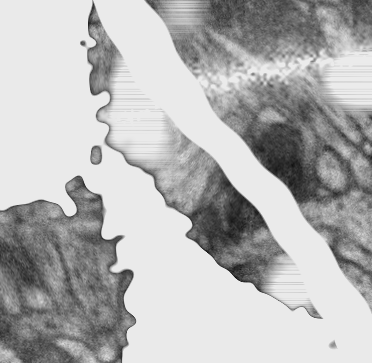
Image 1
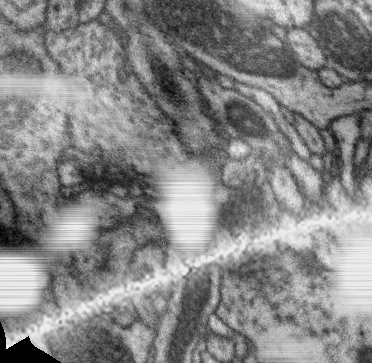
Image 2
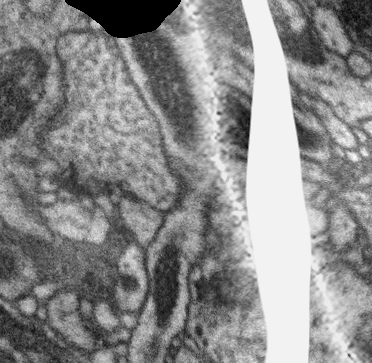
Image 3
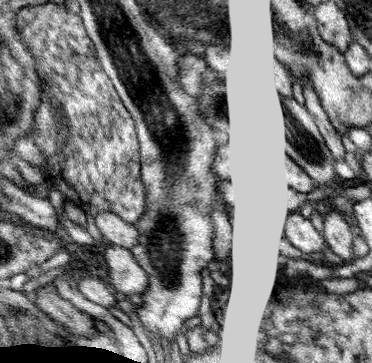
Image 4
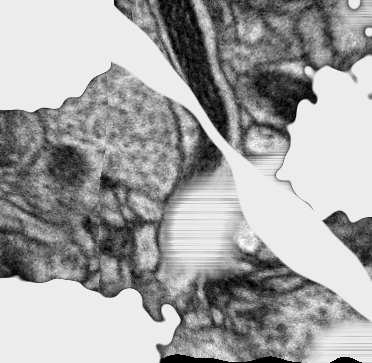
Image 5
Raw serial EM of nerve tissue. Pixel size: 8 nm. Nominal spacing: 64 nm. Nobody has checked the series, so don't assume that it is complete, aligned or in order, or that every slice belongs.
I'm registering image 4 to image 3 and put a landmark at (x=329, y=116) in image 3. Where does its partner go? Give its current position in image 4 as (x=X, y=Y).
(x=325, y=125)

